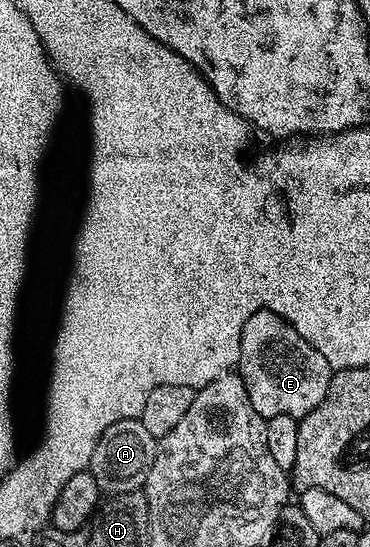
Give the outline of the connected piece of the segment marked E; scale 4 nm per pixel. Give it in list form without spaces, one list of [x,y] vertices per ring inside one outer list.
[[[259,310],[249,316],[240,333],[238,373],[244,381],[246,396],[250,396],[250,404],[254,404],[254,412],[261,414],[265,420],[274,416],[290,416],[299,420],[322,404],[334,371],[330,364],[326,364],[326,356],[322,356],[318,348],[306,344],[306,340],[298,336],[296,329],[285,318],[269,310]]]

